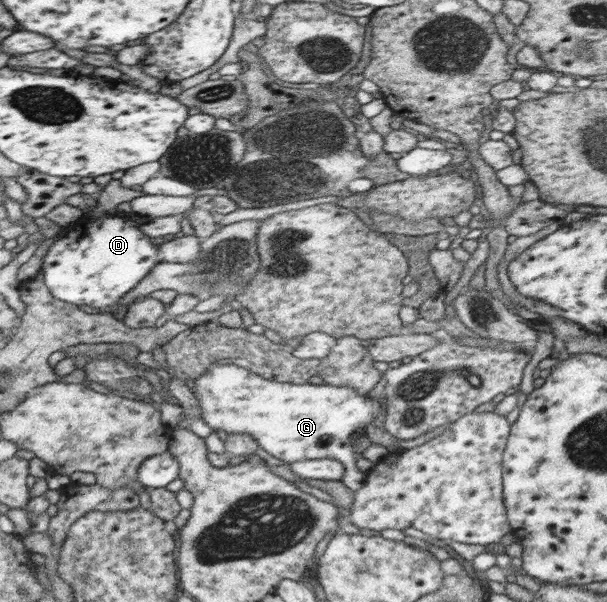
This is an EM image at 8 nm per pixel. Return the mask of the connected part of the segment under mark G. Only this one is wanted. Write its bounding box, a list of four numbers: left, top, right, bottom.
[193,361,382,491]

